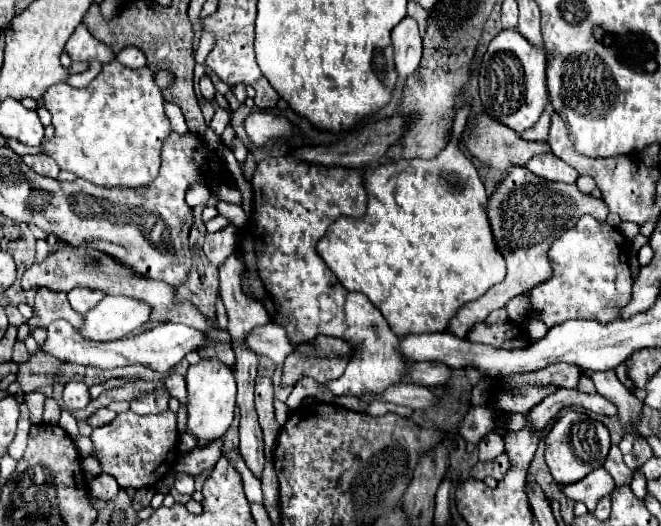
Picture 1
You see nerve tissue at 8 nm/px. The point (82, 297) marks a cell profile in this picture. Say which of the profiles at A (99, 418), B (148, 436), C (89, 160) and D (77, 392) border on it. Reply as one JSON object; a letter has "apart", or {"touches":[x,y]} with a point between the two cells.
{"A":"apart","B":"apart","C":"apart","D":"apart"}

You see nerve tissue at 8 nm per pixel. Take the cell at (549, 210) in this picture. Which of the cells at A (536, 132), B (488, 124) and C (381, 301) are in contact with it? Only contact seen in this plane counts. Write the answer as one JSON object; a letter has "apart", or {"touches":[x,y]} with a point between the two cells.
{"A":"apart","B":{"touches":[514,165]},"C":{"touches":[499,253]}}

